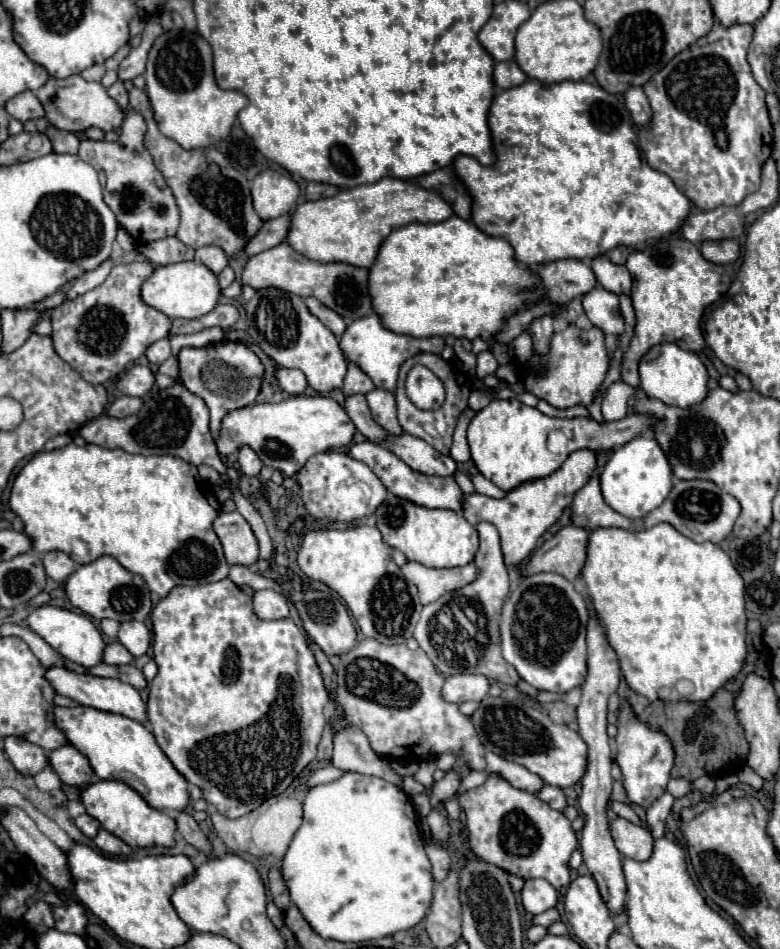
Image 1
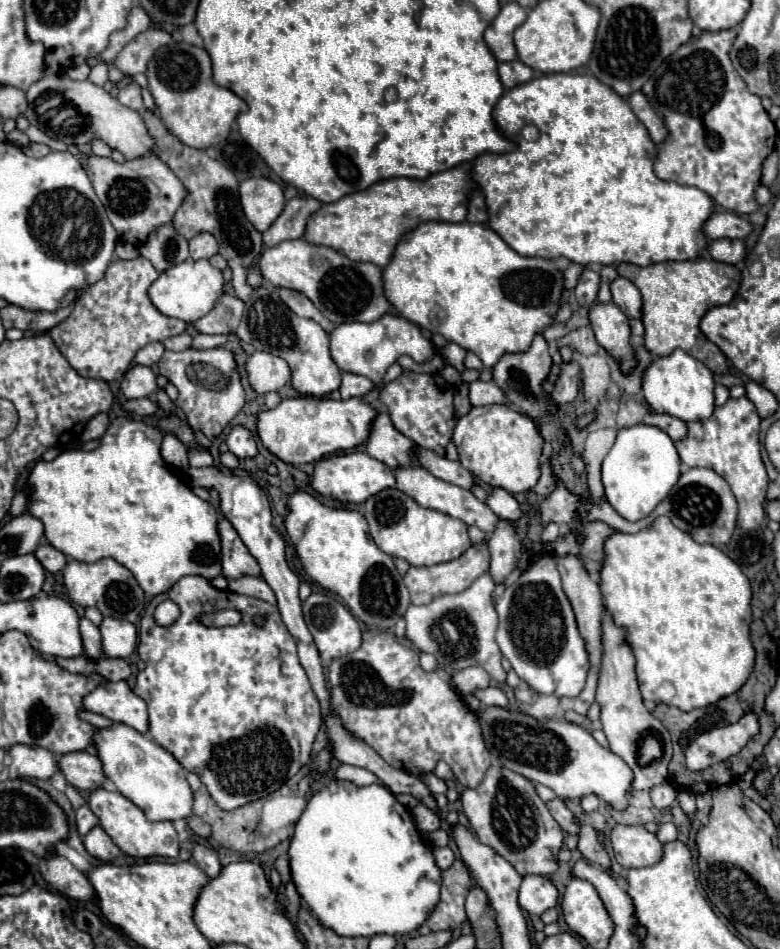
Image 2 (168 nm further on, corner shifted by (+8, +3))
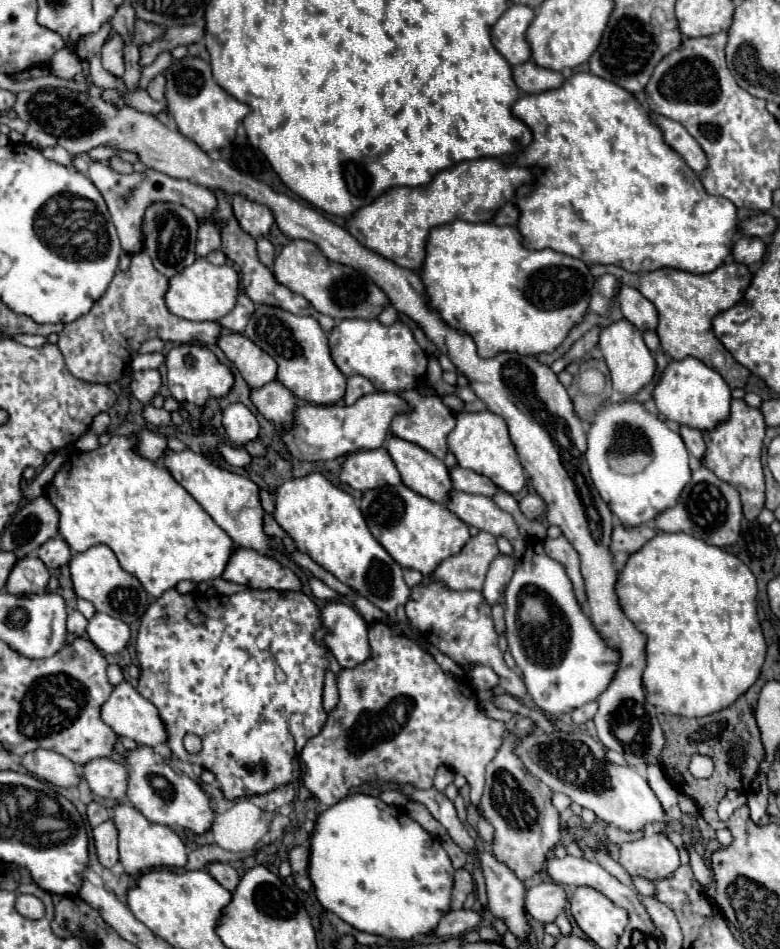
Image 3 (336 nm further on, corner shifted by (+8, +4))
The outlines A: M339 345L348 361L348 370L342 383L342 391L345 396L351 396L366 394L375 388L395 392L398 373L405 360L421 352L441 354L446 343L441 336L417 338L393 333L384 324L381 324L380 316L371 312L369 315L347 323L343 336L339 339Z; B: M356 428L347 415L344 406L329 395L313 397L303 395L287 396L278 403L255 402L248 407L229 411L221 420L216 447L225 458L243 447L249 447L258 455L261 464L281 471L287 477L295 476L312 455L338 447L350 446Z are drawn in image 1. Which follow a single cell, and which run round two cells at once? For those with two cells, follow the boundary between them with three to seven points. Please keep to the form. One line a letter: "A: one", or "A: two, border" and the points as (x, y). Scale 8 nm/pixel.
A: two, border (348, 362), (354, 362), (376, 387)
B: one

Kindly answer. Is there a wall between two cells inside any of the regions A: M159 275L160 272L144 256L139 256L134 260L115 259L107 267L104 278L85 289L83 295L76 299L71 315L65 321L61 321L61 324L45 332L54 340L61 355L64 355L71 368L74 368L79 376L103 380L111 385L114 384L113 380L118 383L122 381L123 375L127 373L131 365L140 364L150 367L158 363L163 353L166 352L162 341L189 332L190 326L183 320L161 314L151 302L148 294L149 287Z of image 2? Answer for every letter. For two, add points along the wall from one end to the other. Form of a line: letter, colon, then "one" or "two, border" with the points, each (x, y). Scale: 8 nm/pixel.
A: two, border (161, 342), (152, 341), (141, 347), (136, 352), (133, 363)

